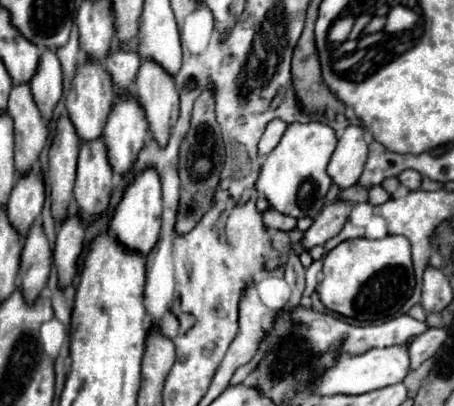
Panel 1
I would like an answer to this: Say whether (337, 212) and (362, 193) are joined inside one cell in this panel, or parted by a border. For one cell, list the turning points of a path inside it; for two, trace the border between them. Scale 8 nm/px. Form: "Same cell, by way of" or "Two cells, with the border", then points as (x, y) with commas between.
Two cells, with the border (337, 201), (349, 202), (352, 205)

